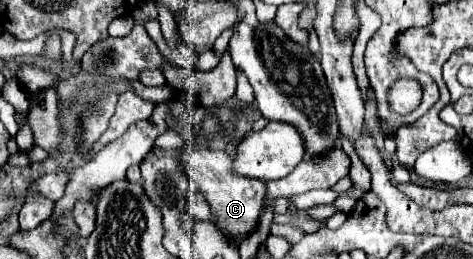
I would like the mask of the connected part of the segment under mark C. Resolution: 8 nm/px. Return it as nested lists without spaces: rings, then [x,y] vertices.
[[[186,146],[180,152],[180,168],[189,180],[196,183],[196,188],[204,194],[206,202],[210,204],[214,226],[230,242],[238,242],[258,228],[262,208],[266,206],[266,184],[252,178],[232,178],[232,174],[228,174],[228,158],[230,156],[224,150],[216,148],[190,150],[190,146]]]

